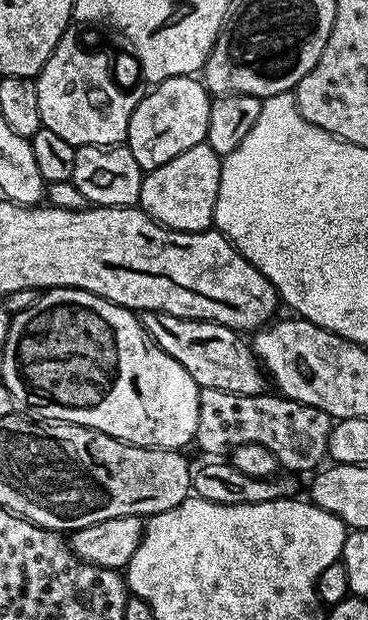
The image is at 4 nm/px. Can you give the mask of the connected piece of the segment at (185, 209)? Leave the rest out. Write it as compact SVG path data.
M207 142L196 144L188 148L188 152L172 156L168 164L160 164L160 168L149 171L143 177L138 206L148 217L170 230L184 232L209 230L214 220L221 171L220 155Z

